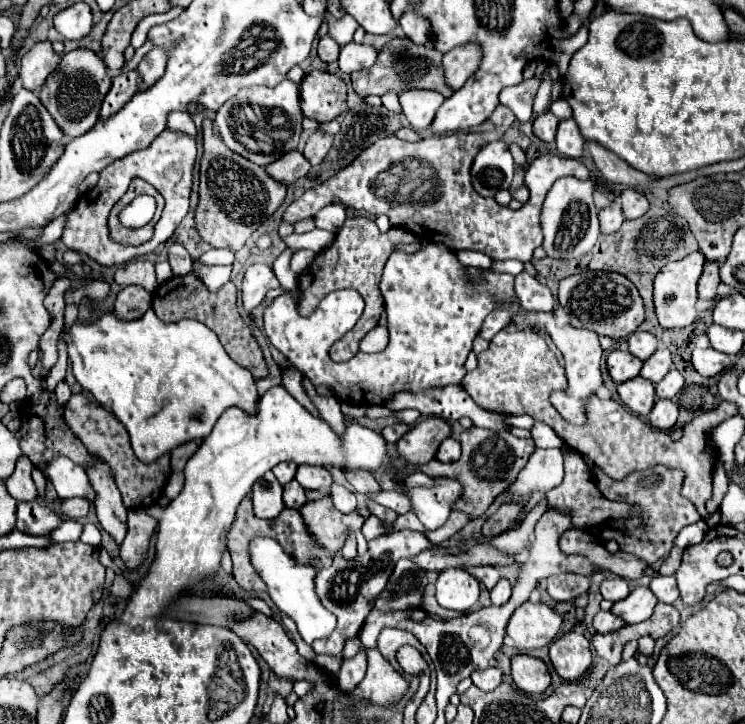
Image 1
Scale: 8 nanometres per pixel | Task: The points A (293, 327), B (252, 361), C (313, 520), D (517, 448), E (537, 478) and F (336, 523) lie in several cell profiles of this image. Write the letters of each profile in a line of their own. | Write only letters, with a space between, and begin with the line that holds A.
A
B
C F
D
E

